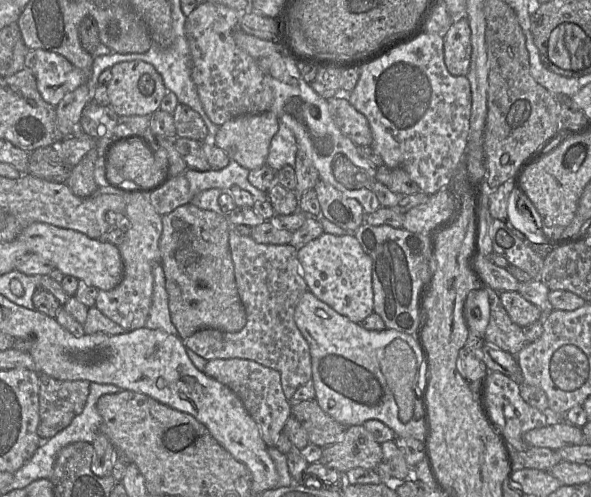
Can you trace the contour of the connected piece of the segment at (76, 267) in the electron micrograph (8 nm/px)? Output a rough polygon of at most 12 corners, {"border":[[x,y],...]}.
{"border":[[47,223],[16,238],[98,290],[122,280],[117,246]]}

